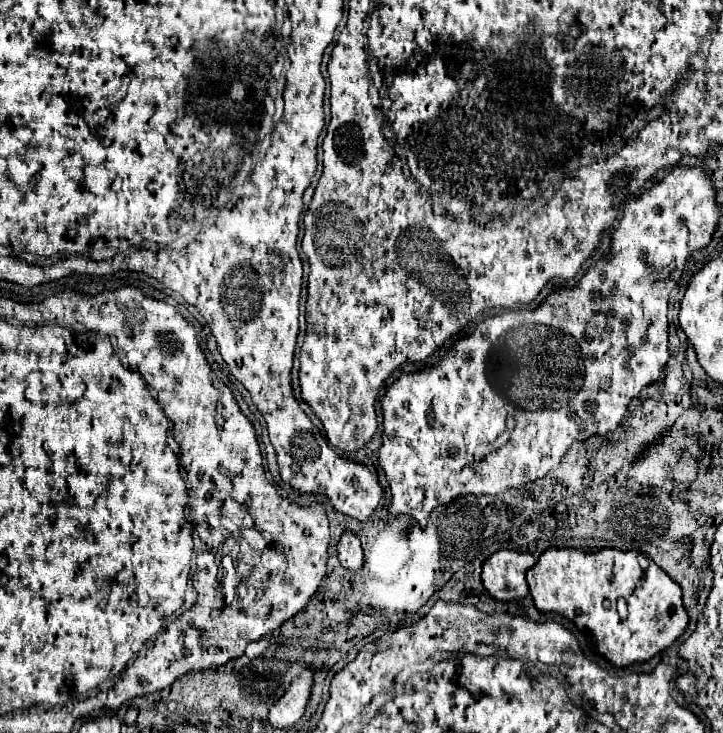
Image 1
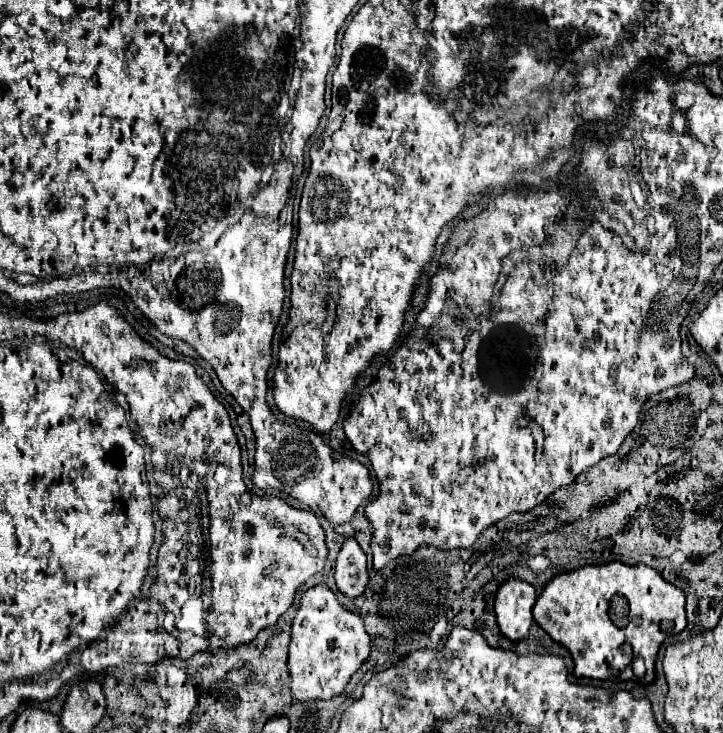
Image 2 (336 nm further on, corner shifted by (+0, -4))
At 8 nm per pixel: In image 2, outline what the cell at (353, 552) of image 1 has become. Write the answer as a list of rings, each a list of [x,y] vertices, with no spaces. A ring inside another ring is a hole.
[[[348,538],[342,544],[342,550],[336,560],[336,586],[348,598],[358,598],[364,594],[368,584],[368,570],[366,570],[366,554],[358,546],[354,538]]]

